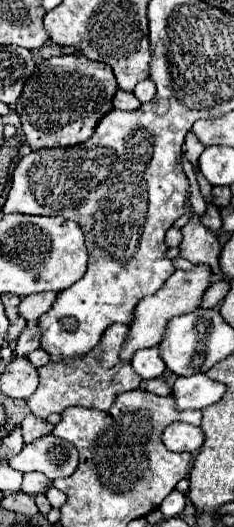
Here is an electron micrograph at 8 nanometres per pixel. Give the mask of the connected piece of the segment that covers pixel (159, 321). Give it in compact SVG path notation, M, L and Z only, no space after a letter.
M204 263L194 265L194 269L190 269L190 271L176 269L158 293L144 297L138 303L138 309L134 313L134 321L130 323L130 337L126 339L126 345L122 349L122 361L130 361L132 353L136 353L138 349L158 345L162 341L162 337L166 333L166 325L172 317L186 315L186 313L192 313L194 309L198 309L202 303L202 295L206 293L206 289L210 285L210 277L212 277L212 269Z

